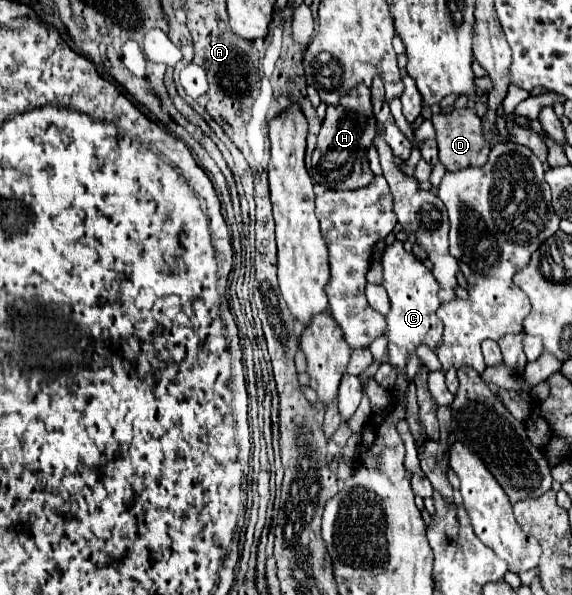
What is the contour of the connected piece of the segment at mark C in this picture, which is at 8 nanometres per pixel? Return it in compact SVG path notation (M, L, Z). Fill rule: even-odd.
M395 240L381 258L383 264L383 288L387 290L387 296L391 300L391 308L385 314L385 338L387 338L387 356L391 368L397 372L405 372L405 364L411 354L417 352L421 344L429 346L431 350L437 350L441 344L441 320L437 318L439 302L439 282L431 274L429 268L425 268L411 252L403 248L399 240Z

